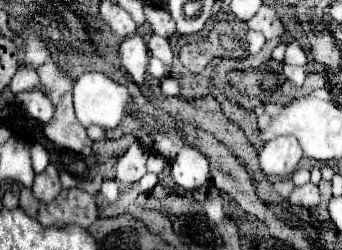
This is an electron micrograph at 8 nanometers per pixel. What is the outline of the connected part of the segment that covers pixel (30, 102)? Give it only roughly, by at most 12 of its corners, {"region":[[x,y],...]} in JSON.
{"region":[[40,90],[20,92],[16,100],[38,122],[54,114],[52,102]]}

